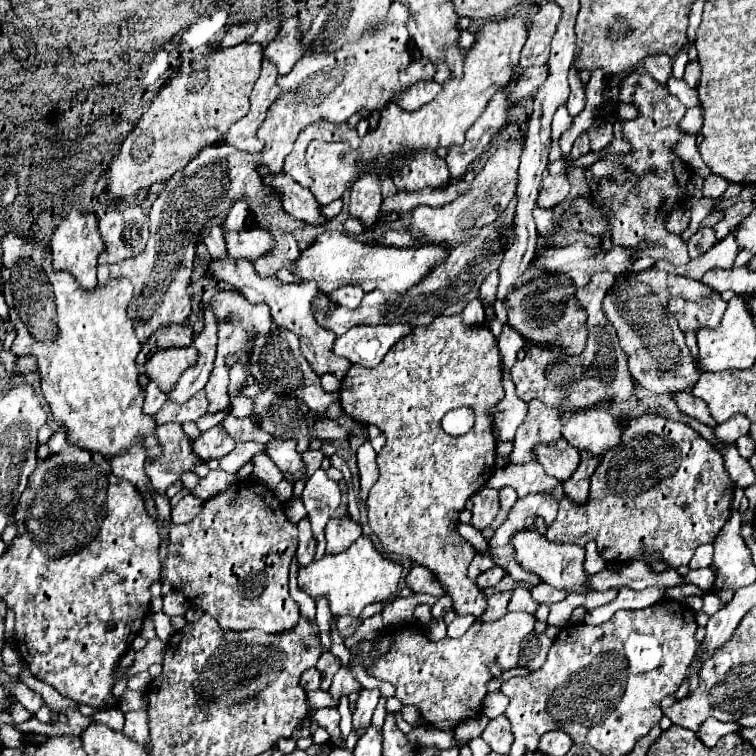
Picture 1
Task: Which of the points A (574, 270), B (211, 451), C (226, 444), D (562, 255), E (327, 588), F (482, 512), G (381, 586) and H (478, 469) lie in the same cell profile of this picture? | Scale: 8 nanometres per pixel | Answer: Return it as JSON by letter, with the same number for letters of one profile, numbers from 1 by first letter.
{"A":1,"B":2,"C":2,"D":1,"E":3,"F":4,"G":3,"H":5}

